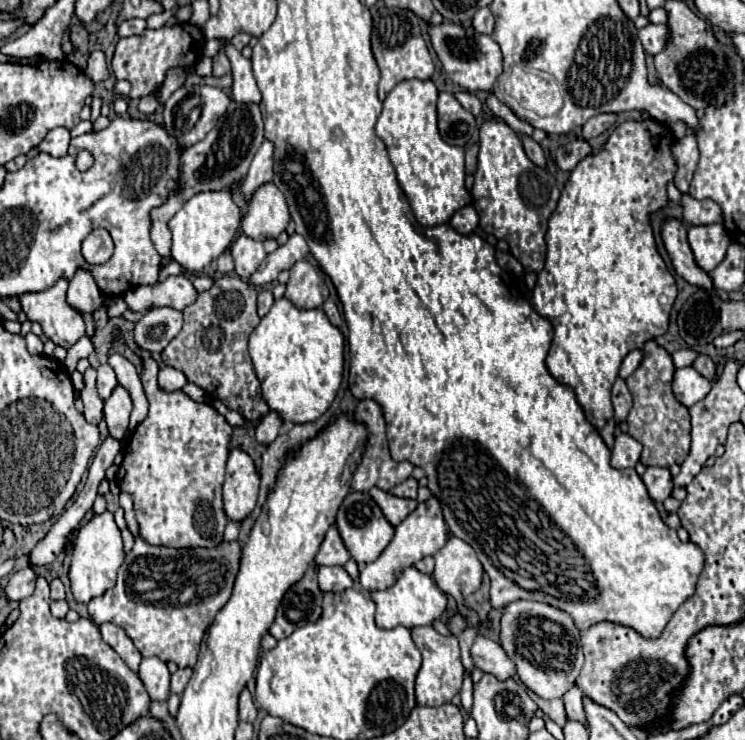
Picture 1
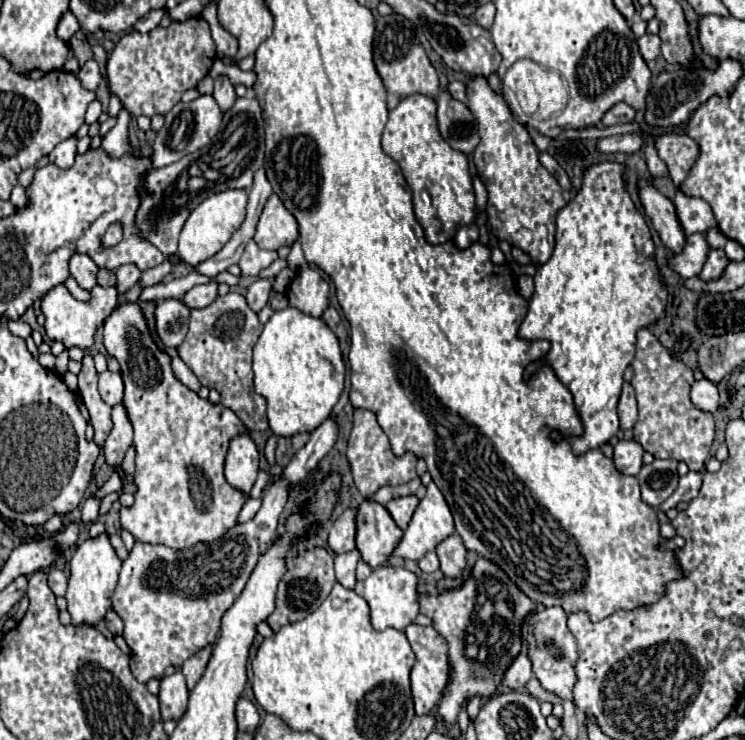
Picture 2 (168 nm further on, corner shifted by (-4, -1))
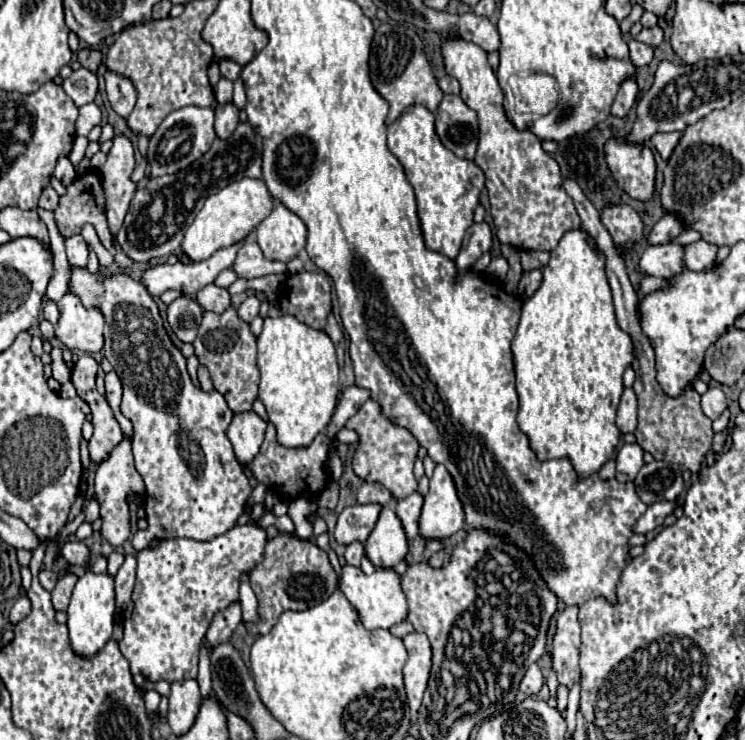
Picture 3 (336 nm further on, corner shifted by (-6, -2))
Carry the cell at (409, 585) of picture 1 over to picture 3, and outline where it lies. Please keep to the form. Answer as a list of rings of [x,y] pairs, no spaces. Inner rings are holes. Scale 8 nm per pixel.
[[[345,565],[343,575],[339,581],[341,591],[351,601],[351,605],[359,611],[361,623],[367,629],[391,629],[393,625],[399,625],[407,619],[407,599],[401,587],[401,575],[395,569],[377,569],[373,575],[365,575],[359,567]]]

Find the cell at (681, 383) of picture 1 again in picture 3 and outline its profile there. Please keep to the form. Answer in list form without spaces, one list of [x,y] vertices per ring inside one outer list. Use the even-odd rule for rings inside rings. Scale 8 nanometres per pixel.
[[[707,389],[707,393],[701,395],[701,409],[709,419],[717,419],[727,407],[725,393],[721,389]]]

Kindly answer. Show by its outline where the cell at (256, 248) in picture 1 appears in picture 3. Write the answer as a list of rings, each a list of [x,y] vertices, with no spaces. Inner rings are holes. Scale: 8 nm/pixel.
[[[251,241],[239,249],[239,255],[233,263],[233,269],[239,277],[255,279],[255,277],[271,275],[271,273],[285,273],[285,263],[267,259],[263,255],[263,251],[259,249],[259,245],[255,241]]]

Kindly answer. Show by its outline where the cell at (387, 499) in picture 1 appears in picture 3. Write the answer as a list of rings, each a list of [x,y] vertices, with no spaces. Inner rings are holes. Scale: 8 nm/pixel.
[[[411,493],[409,497],[399,499],[395,503],[395,513],[401,519],[409,541],[413,541],[417,537],[417,521],[421,515],[421,505],[423,505],[423,497],[419,493]]]

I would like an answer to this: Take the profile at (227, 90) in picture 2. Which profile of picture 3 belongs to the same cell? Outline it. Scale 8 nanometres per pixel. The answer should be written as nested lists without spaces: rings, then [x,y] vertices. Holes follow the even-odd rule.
[[[235,103],[217,105],[217,109],[215,109],[215,133],[217,133],[217,137],[227,139],[227,135],[231,135],[231,131],[235,131],[237,123],[239,123],[239,109],[235,107]]]

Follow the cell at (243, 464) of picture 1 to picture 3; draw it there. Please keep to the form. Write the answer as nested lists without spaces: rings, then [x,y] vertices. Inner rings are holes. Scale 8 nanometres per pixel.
[[[253,411],[233,415],[233,421],[227,429],[227,437],[233,445],[237,461],[243,467],[247,467],[259,453],[259,447],[265,437],[265,429],[267,429],[267,423]]]

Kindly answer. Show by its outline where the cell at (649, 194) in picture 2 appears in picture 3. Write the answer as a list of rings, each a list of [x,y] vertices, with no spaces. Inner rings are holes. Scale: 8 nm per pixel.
[[[611,139],[605,145],[607,165],[617,185],[633,199],[651,201],[655,195],[655,159],[647,145]]]

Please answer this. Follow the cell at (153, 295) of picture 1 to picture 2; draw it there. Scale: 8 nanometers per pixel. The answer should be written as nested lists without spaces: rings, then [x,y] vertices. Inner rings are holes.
[[[207,282],[207,284],[199,284],[199,286],[193,286],[183,302],[189,306],[189,308],[205,308],[209,304],[213,304],[217,298],[217,282]]]

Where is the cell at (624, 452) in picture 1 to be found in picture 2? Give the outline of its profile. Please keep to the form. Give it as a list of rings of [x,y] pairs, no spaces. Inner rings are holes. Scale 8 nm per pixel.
[[[619,440],[615,444],[615,454],[613,454],[613,462],[615,468],[621,474],[631,474],[637,476],[641,470],[641,458],[643,458],[643,448],[639,442],[635,440]]]

